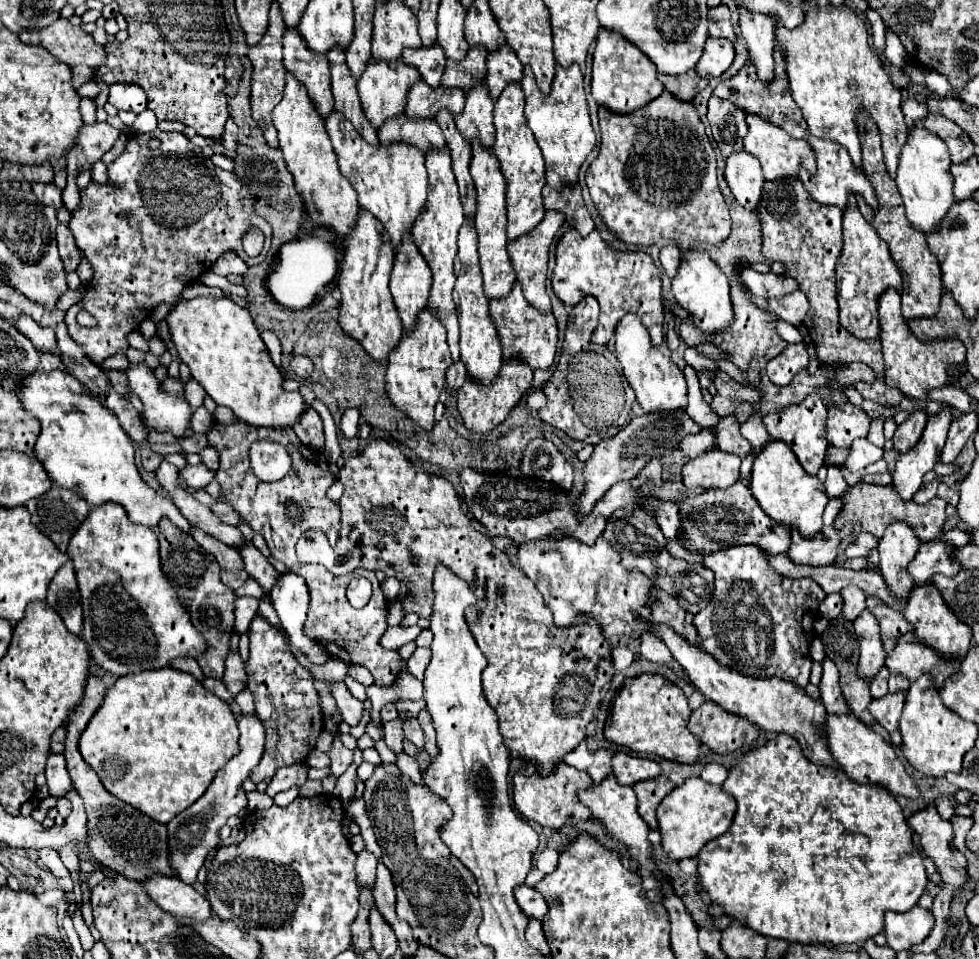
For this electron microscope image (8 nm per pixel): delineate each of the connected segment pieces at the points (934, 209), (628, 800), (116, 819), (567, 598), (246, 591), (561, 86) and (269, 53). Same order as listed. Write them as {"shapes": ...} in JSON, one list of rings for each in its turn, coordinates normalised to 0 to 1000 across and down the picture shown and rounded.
{"shapes":[[[[934,129],[932,133],[927,133],[925,150],[921,152],[921,161],[915,177],[915,194],[923,209],[927,229],[934,231],[934,236],[944,244],[960,234],[970,213],[974,211],[974,202],[972,202],[974,186],[970,181],[970,173],[972,173],[970,158],[966,156],[966,148],[962,148],[962,144],[950,140],[942,129]]],[[[627,807],[619,809],[613,818],[605,818],[603,824],[592,824],[590,832],[594,838],[599,838],[605,847],[607,853],[615,855],[621,861],[621,870],[633,878],[637,878],[641,882],[641,888],[646,895],[654,897],[654,901],[662,907],[670,907],[670,901],[666,897],[666,888],[664,888],[664,876],[662,876],[662,861],[660,857],[654,853],[652,845],[650,845],[650,830],[646,820],[633,820],[627,811]]],[[[92,703],[88,711],[88,722],[84,732],[76,738],[67,753],[67,780],[65,780],[65,790],[67,790],[67,801],[74,811],[76,824],[84,830],[86,843],[90,849],[90,882],[92,888],[100,899],[104,899],[108,905],[135,916],[135,918],[149,918],[155,911],[168,911],[168,913],[178,913],[178,907],[172,901],[172,872],[170,872],[170,861],[157,857],[149,849],[141,847],[133,838],[121,834],[114,830],[102,815],[102,811],[96,807],[92,799],[88,799],[86,790],[80,784],[80,770],[86,763],[88,755],[96,747],[96,742],[102,738],[104,730],[108,724],[108,713],[104,711],[102,705]]],[[[582,559],[531,567],[523,586],[547,609],[566,640],[568,653],[582,653],[588,649],[588,642],[594,640],[605,642],[613,653],[621,653],[629,644],[639,647],[646,653],[646,663],[654,663],[662,657],[662,615],[668,609],[656,596],[639,594],[633,588],[633,578],[615,559],[605,569]]],[[[253,603],[253,605],[249,607],[249,611],[243,613],[241,619],[243,619],[243,621],[259,621],[259,624],[268,624],[270,615],[264,611],[264,607],[259,607],[257,603]]],[[[584,67],[580,71],[568,69],[568,81],[564,86],[562,98],[554,98],[550,94],[550,88],[545,86],[545,77],[537,73],[535,69],[535,81],[533,81],[533,94],[537,100],[537,127],[541,136],[547,142],[547,148],[556,161],[558,169],[558,190],[564,196],[574,196],[576,192],[586,192],[590,186],[590,177],[603,156],[607,154],[609,142],[603,129],[603,119],[601,119],[601,106],[599,106],[599,96],[597,96],[597,79],[590,67]]],[[[268,42],[268,44],[259,46],[259,48],[255,48],[253,60],[259,67],[259,75],[257,75],[257,102],[255,102],[257,123],[270,136],[272,148],[276,152],[284,152],[282,136],[280,136],[280,129],[278,129],[278,115],[288,104],[288,96],[290,96],[290,75],[292,75],[292,71],[288,69],[288,46],[280,46],[278,42]]]]}

